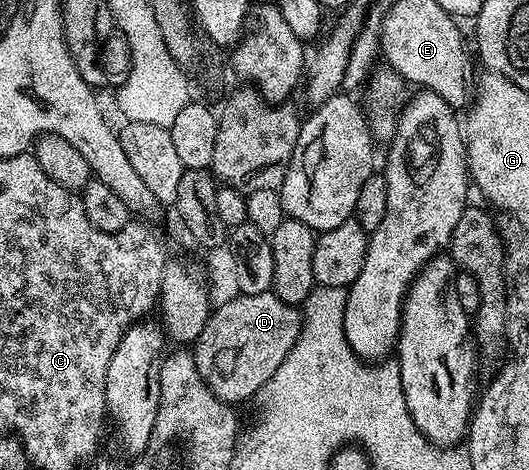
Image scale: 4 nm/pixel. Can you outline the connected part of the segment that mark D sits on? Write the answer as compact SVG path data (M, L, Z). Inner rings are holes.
M274 291L264 294L234 294L231 300L215 307L208 326L192 345L192 355L200 378L226 404L239 406L253 401L256 390L276 374L280 362L288 358L288 350L302 329L302 314L295 305L284 302Z

